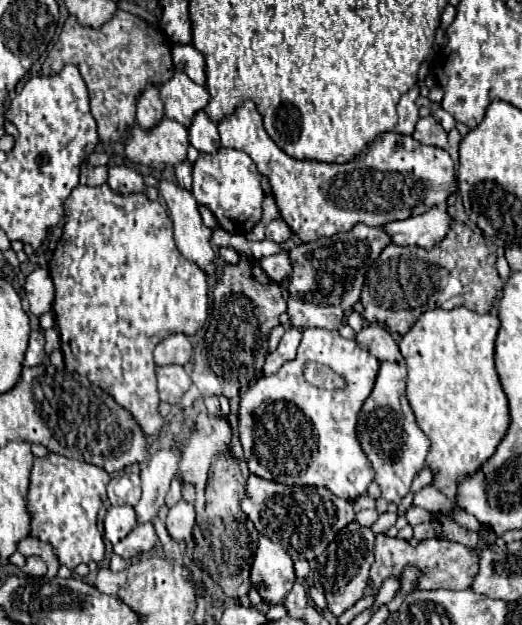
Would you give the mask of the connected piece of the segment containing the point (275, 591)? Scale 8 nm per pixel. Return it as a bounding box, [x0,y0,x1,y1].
[251,537,295,605]

